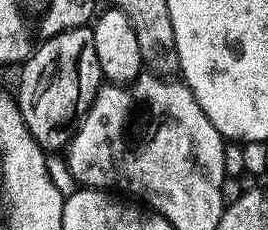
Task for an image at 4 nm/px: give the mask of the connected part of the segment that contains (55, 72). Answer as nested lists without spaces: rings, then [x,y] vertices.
[[[82,25],[64,33],[58,33],[56,37],[50,37],[36,49],[28,61],[22,62],[22,69],[17,104],[29,135],[33,135],[33,139],[44,151],[66,150],[71,144],[72,137],[75,136],[75,130],[79,128],[85,115],[91,110],[91,104],[95,102],[99,86],[104,84],[103,72],[97,63],[97,50],[93,48],[93,31],[87,25]]]

